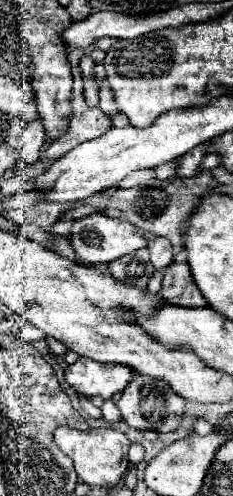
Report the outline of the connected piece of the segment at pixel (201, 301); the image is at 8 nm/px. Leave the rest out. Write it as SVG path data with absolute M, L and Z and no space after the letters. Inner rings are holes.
M174 262L164 270L160 296L164 302L176 306L192 306L192 308L206 306L206 298L198 290L190 274L190 266L186 262Z

